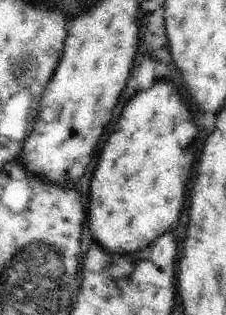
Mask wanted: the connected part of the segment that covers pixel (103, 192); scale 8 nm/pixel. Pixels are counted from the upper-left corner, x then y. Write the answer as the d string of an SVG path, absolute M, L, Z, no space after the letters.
M169 79L155 81L147 91L139 91L123 109L121 119L115 123L113 133L107 137L99 165L91 183L91 201L89 201L89 223L91 233L103 249L113 253L139 251L151 245L159 233L165 233L179 219L179 211L185 201L185 185L191 177L195 163L195 145L197 125L193 113L183 101L177 85Z

